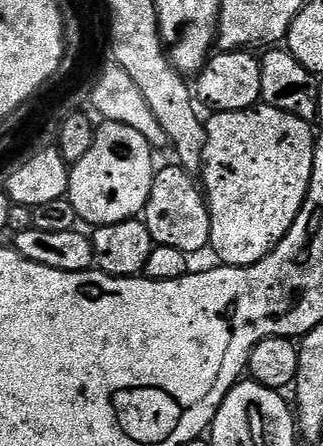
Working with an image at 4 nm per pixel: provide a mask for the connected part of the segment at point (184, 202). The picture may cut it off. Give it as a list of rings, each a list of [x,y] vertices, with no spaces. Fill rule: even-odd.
[[[170,165],[156,172],[151,185],[149,200],[143,212],[147,229],[158,247],[179,249],[184,255],[209,245],[211,217],[209,204],[199,186],[198,180],[180,165]]]

